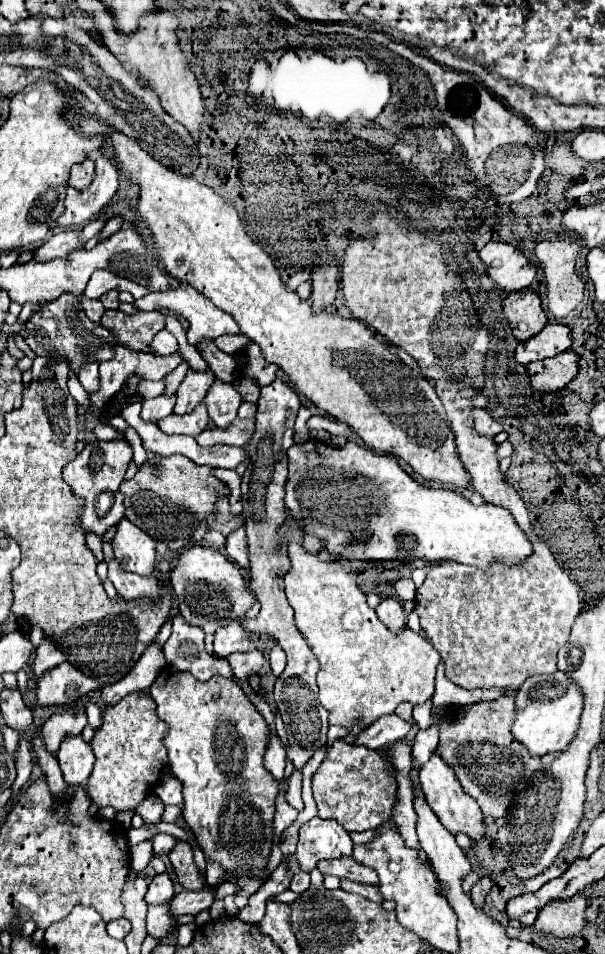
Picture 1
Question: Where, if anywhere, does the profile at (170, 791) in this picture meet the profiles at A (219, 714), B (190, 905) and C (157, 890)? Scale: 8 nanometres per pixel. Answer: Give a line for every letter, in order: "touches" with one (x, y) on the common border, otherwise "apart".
A: touches (181, 788)
B: apart
C: apart

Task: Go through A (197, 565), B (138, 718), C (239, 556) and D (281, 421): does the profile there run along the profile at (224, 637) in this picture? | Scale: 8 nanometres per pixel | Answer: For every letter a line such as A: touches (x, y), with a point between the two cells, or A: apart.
A: touches (227, 623)
B: apart
C: apart
D: touches (245, 627)

